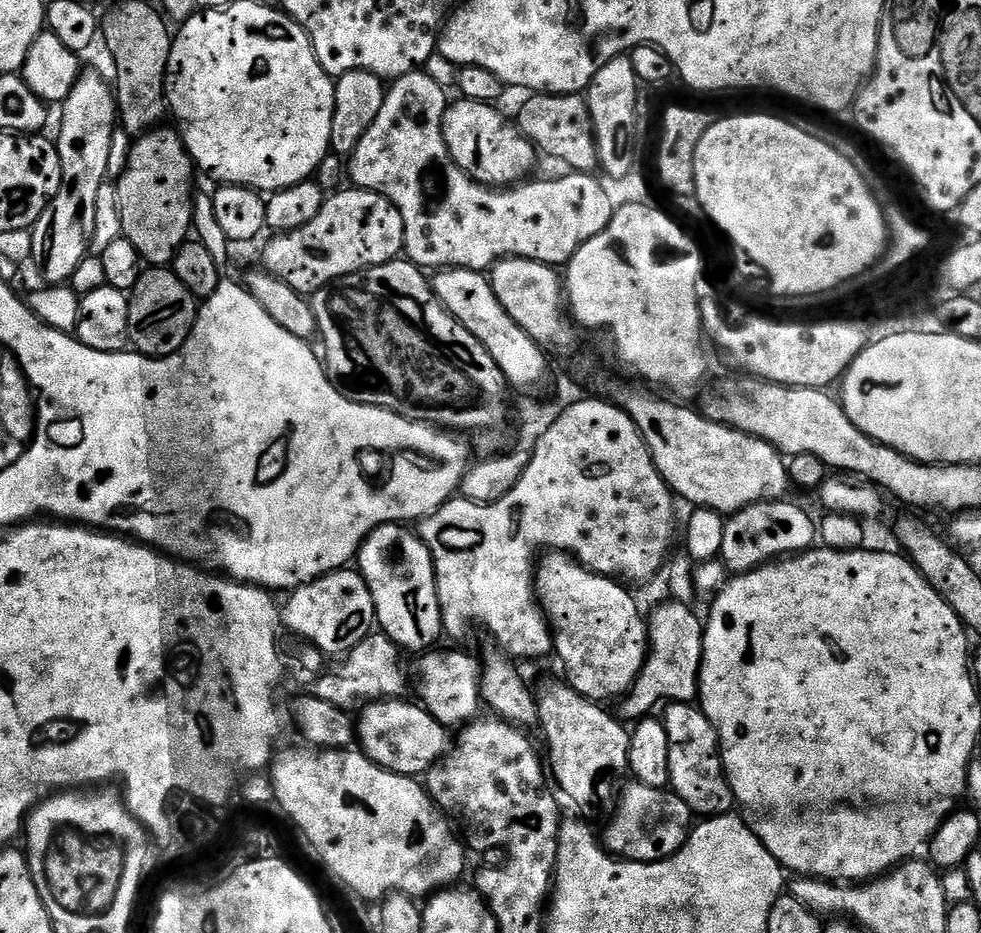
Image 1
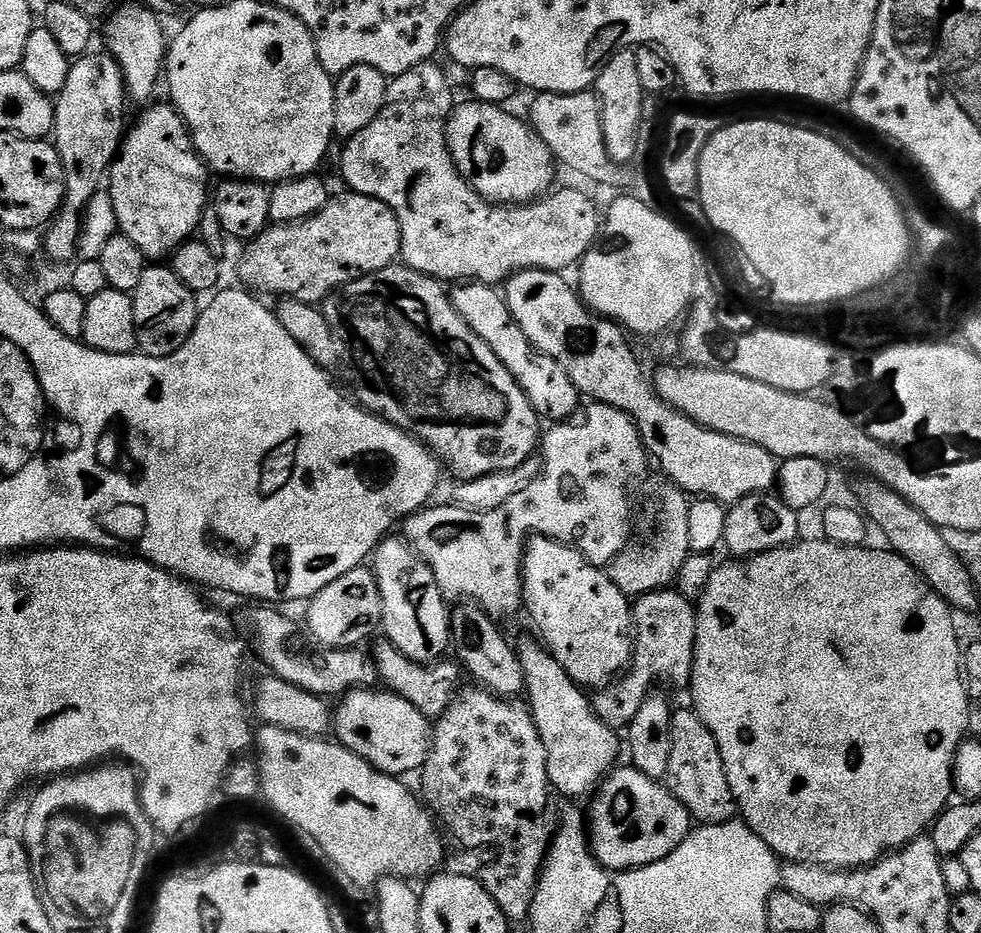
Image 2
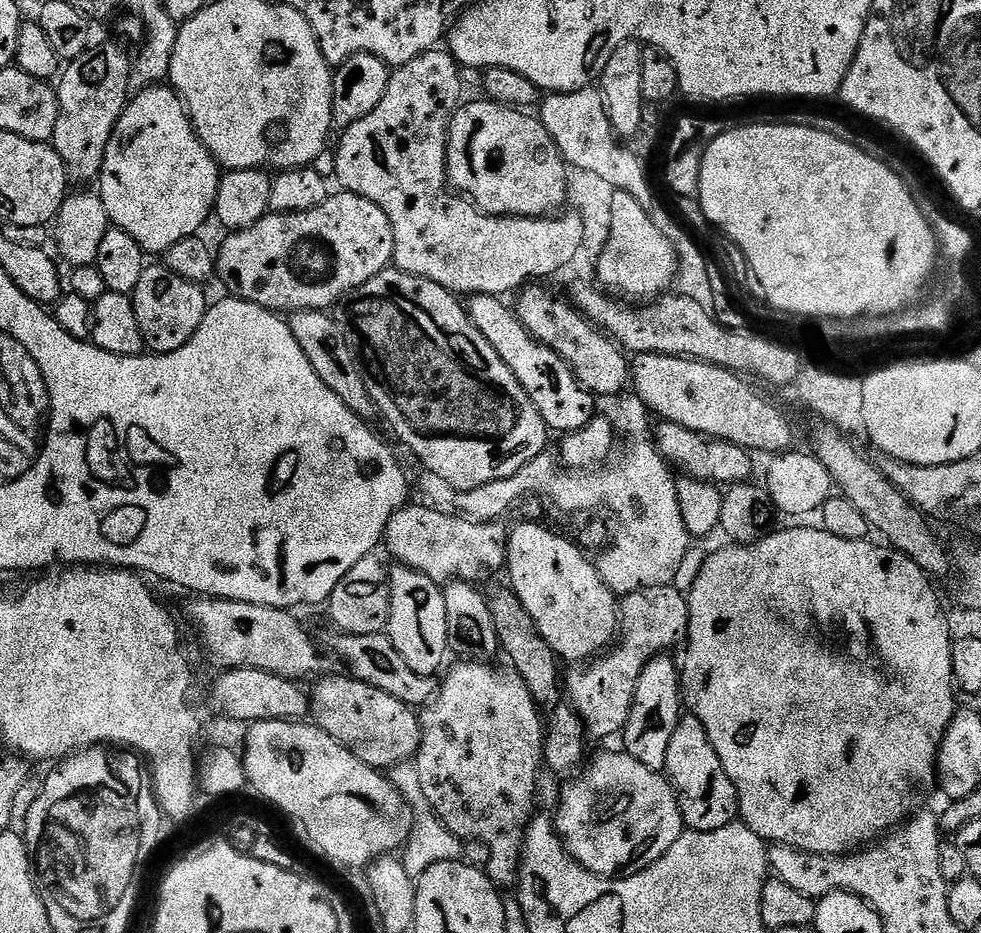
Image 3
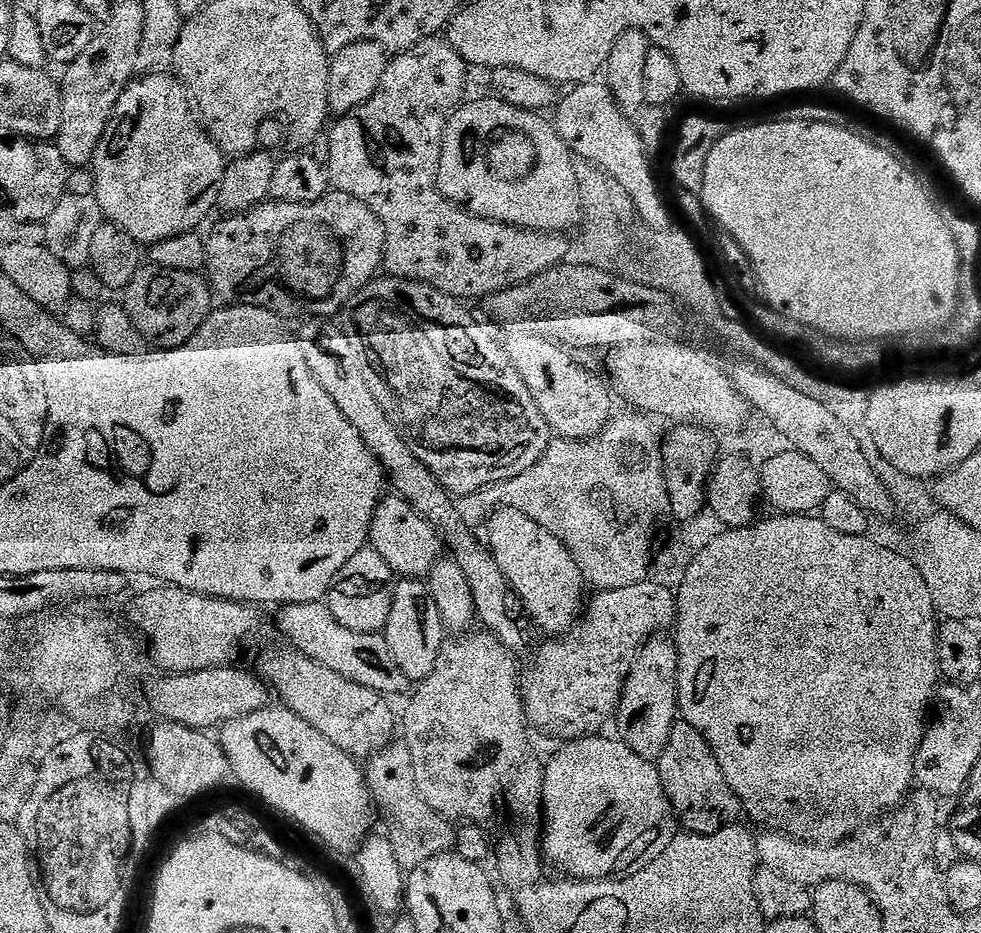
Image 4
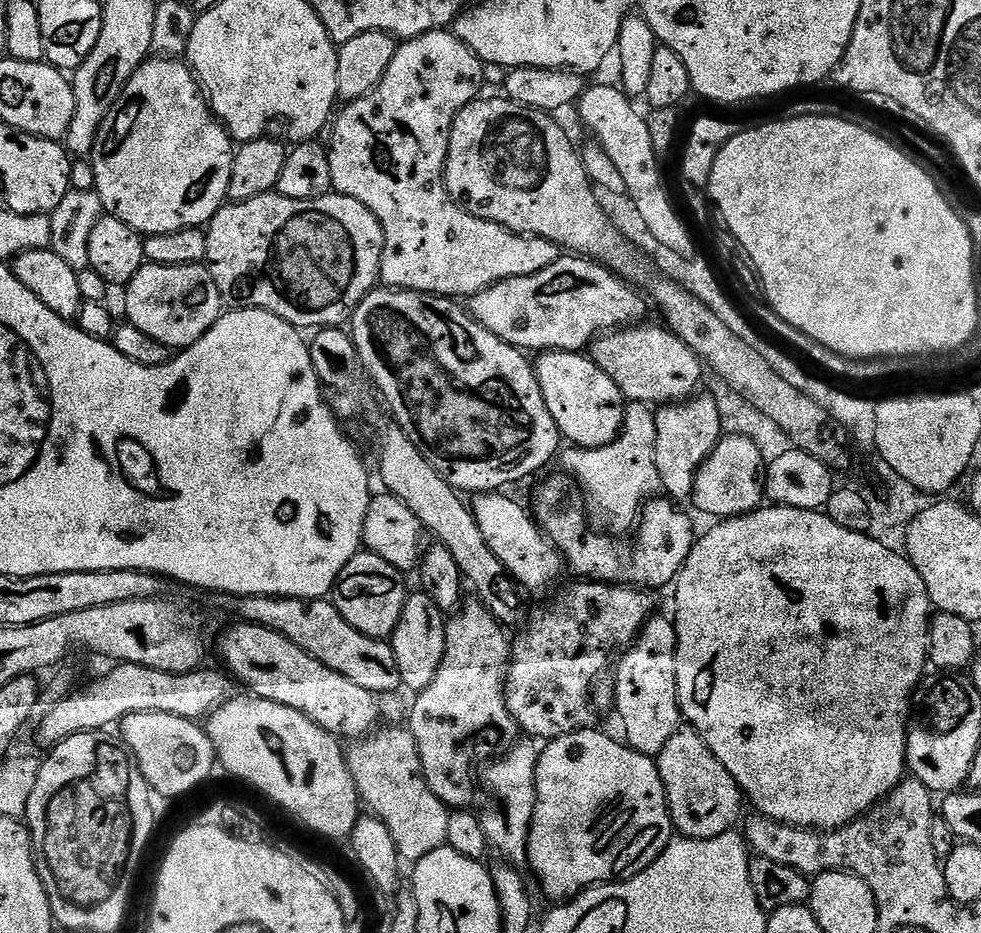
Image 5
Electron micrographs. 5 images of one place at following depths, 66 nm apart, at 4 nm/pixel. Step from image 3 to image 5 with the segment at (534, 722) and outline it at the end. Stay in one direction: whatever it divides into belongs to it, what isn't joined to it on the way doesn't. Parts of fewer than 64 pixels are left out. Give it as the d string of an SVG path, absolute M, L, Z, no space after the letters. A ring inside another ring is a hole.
M465 603L445 623L444 657L434 680L415 693L406 723L417 743L426 786L452 810L471 809L476 796L478 800L472 763L479 756L492 758L503 753L518 739L516 723L504 701L510 636L483 603L475 603ZM483 732L488 732L488 740L480 736Z

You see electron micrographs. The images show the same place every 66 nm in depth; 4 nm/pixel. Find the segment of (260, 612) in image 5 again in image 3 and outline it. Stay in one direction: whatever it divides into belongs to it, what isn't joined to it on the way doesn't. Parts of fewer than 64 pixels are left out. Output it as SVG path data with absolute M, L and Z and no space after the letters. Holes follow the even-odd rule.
M337 631L336 636L328 640L327 647L330 649L337 661L348 663L347 671L353 677L378 690L386 690L386 694L394 694L409 708L413 710L423 709L425 704L430 703L437 694L438 684L431 676L414 674L410 666L406 666L406 661L402 659L402 654L394 650L394 642L384 632L374 634L350 634L349 632Z

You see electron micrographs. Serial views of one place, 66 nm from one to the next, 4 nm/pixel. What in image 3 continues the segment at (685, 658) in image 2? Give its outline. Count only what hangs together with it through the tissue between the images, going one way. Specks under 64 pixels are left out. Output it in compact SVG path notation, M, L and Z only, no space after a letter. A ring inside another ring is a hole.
M667 584L666 586L650 586L650 590L638 590L638 594L630 594L629 596L623 597L619 601L618 611L620 613L620 627L618 629L618 639L613 643L612 647L607 649L603 654L595 657L591 662L585 663L583 666L577 667L572 670L572 673L567 673L566 676L566 696L570 701L573 708L576 709L577 714L580 716L580 720L584 724L587 735L592 736L596 740L608 740L611 736L619 737L624 731L626 722L630 718L630 710L634 706L634 692L638 690L638 680L642 678L642 672L646 670L646 666L650 663L655 656L661 654L671 653L671 648L679 649L681 645L688 639L688 597L683 591L679 592L679 587Z

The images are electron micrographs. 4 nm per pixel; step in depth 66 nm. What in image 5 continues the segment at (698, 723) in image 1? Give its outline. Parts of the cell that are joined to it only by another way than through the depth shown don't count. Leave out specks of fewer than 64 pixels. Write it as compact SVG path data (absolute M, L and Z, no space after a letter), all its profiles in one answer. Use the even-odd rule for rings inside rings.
M682 726L662 746L658 757L660 777L666 790L668 809L672 815L672 827L681 837L689 840L709 840L733 831L740 816L742 793L738 782L714 758L710 746L690 726Z

